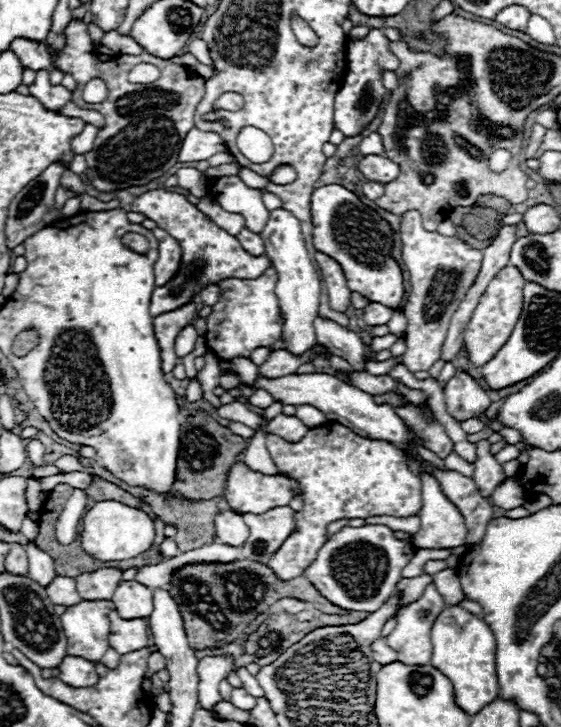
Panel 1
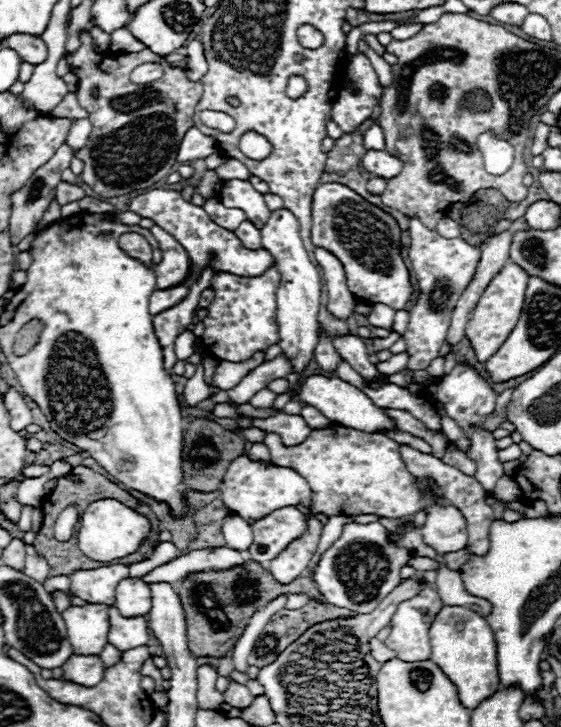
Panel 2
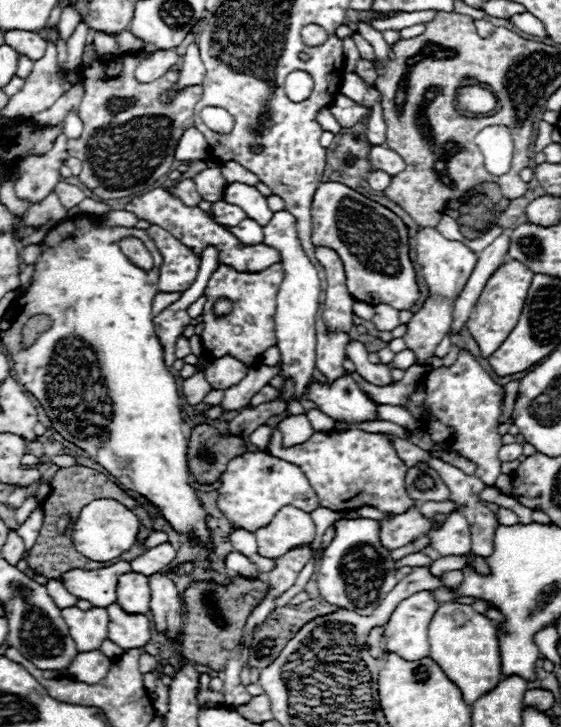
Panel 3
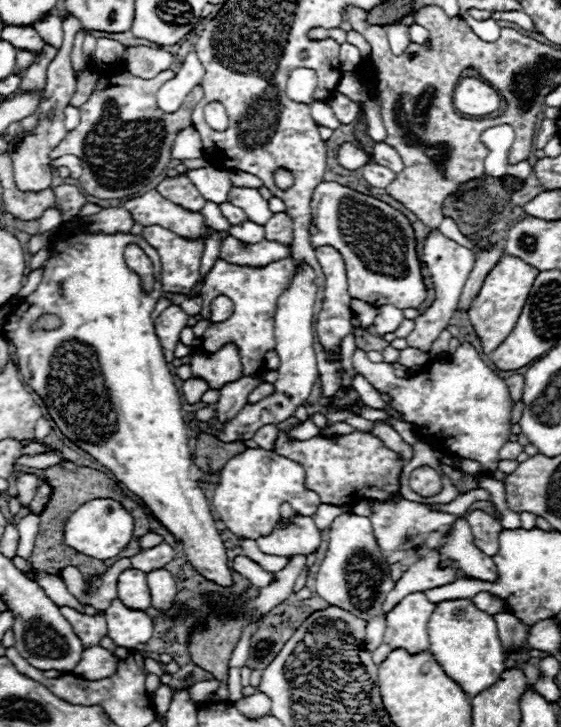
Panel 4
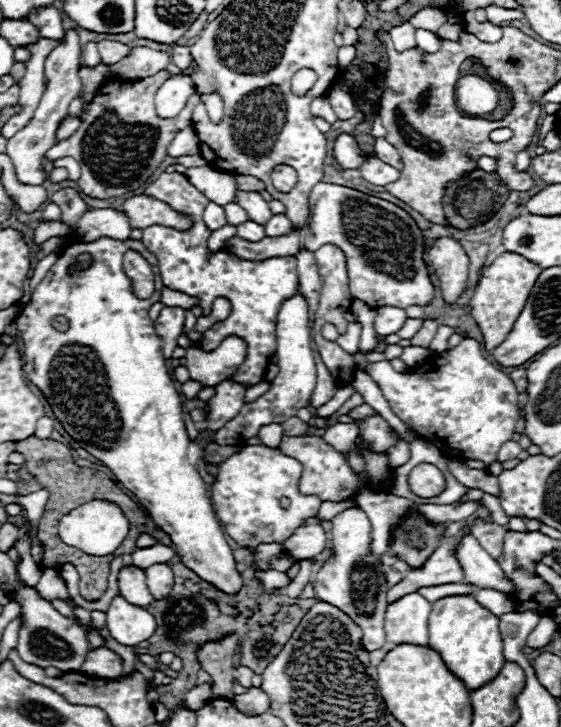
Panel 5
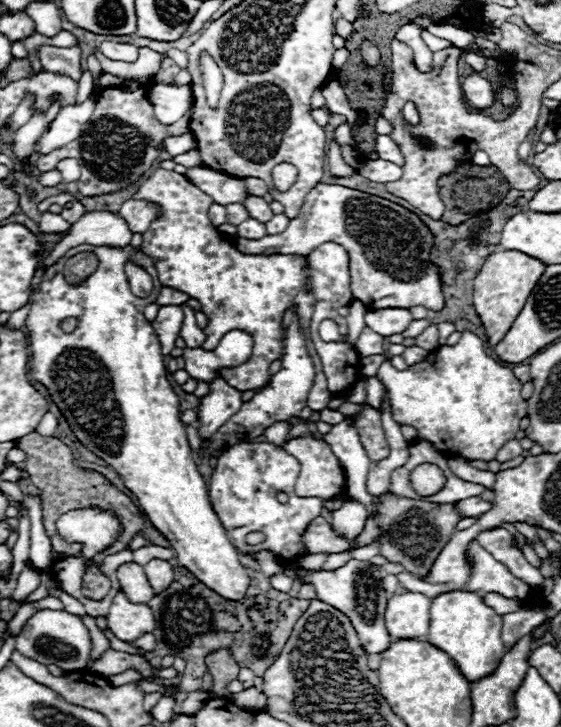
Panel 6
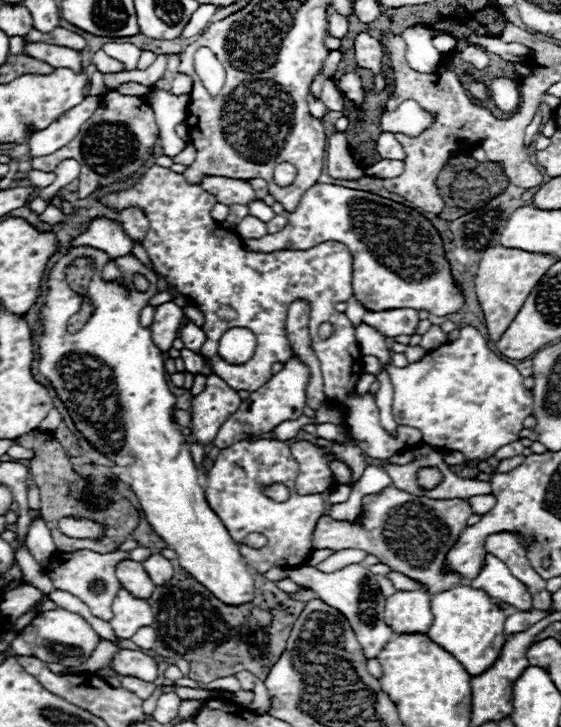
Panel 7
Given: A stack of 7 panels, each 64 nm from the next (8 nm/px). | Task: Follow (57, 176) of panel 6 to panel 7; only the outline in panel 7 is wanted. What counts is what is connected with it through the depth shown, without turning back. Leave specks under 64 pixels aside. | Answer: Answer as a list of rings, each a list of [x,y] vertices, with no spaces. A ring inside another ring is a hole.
[[[32,169],[28,174],[28,178],[34,185],[43,188],[50,185],[54,181],[55,174],[53,172],[46,173]]]

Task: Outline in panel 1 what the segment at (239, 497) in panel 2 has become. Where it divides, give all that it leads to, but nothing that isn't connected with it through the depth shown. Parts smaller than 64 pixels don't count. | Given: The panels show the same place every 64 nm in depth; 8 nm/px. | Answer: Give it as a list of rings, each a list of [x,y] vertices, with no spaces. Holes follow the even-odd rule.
[[[244,462],[234,464],[226,476],[224,498],[226,498],[228,506],[238,514],[264,514],[264,510],[272,510],[276,506],[288,506],[290,500],[300,494],[302,494],[300,484],[294,478],[290,478],[282,472],[268,476],[268,474],[262,474],[262,472],[248,468]]]

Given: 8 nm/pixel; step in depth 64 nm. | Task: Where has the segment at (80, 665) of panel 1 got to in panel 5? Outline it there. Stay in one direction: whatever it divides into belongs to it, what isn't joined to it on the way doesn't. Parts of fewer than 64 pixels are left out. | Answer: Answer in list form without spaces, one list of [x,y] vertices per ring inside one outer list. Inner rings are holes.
[[[108,648],[90,650],[80,672],[98,678],[116,678],[116,674],[122,672],[122,658]]]

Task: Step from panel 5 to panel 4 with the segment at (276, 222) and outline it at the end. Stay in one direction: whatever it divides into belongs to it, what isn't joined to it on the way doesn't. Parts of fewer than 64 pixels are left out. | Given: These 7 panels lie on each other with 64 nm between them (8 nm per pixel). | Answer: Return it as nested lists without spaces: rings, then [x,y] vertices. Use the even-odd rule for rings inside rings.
[[[286,212],[274,214],[264,224],[264,232],[266,232],[268,240],[276,240],[276,242],[284,242],[284,244],[292,244],[292,238],[294,238],[292,220],[290,220],[290,216]]]

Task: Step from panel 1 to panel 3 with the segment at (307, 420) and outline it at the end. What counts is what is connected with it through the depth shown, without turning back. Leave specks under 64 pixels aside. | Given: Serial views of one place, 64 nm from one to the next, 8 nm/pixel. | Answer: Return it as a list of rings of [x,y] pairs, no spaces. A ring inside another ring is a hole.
[[[308,410],[306,416],[308,416],[312,428],[314,428],[314,430],[320,430],[320,432],[328,432],[328,430],[332,430],[334,424],[336,424],[330,416],[326,416],[326,414],[320,412],[320,410]]]

